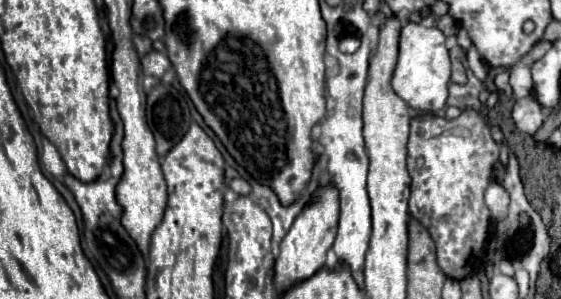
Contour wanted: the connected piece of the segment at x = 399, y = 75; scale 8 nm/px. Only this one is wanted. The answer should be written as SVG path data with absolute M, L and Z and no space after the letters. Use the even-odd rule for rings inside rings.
M407 22L401 30L399 60L393 74L393 90L411 106L421 112L437 112L447 102L447 86L451 76L449 50L445 46L445 34L437 26L423 26Z

